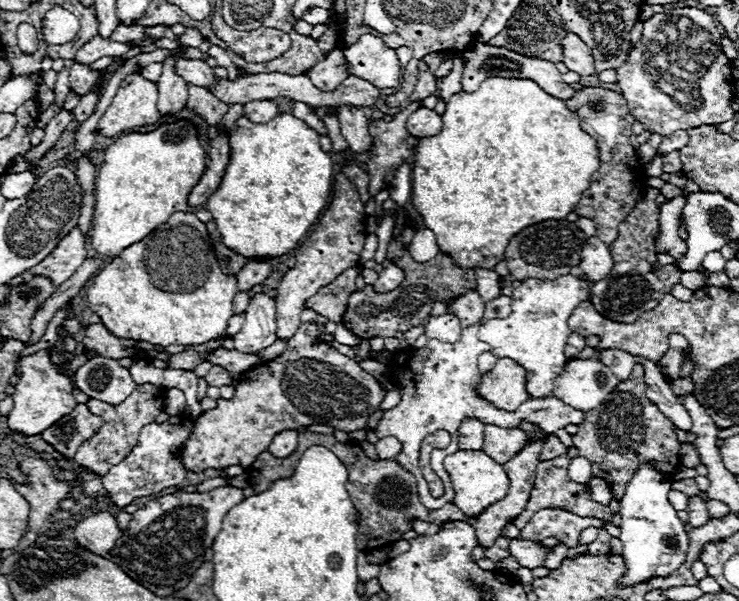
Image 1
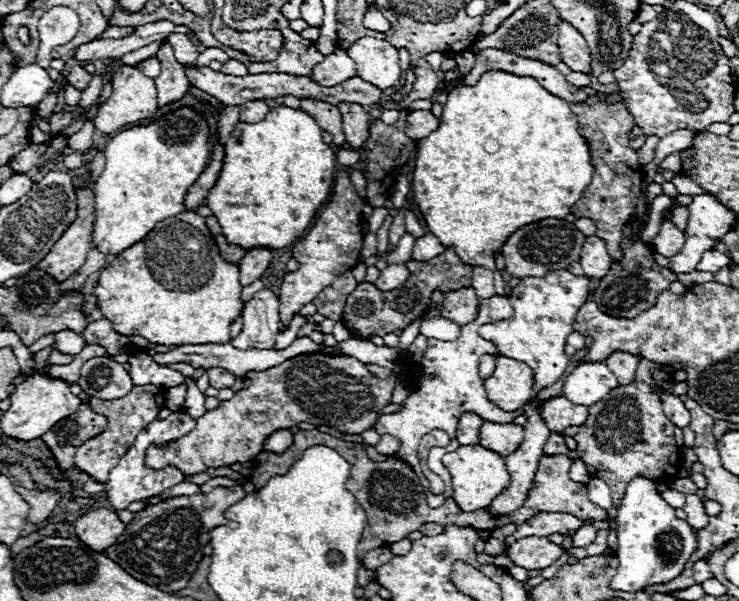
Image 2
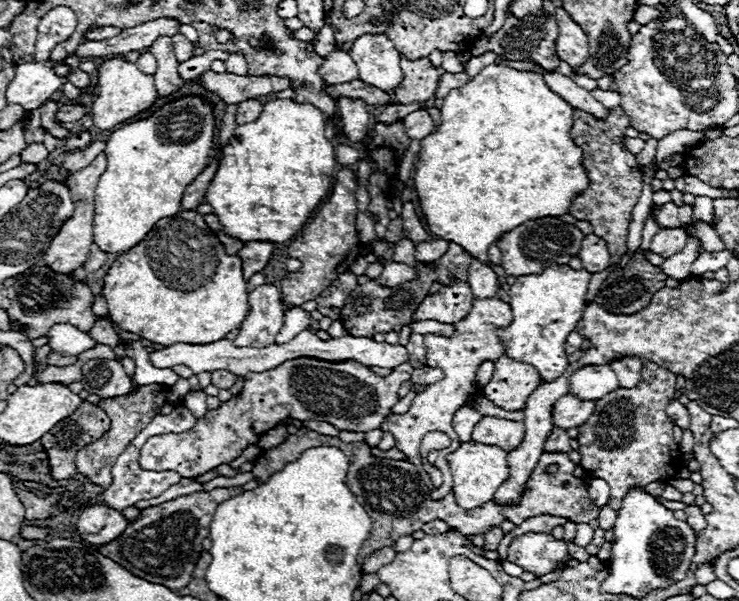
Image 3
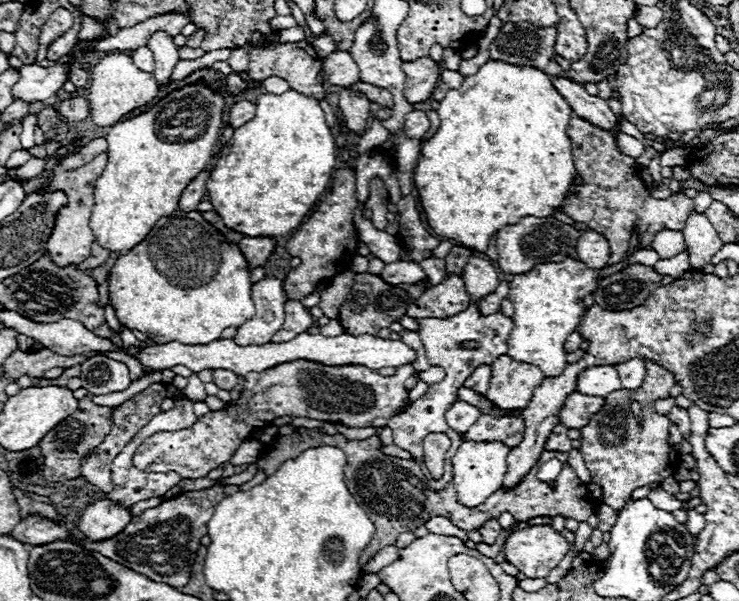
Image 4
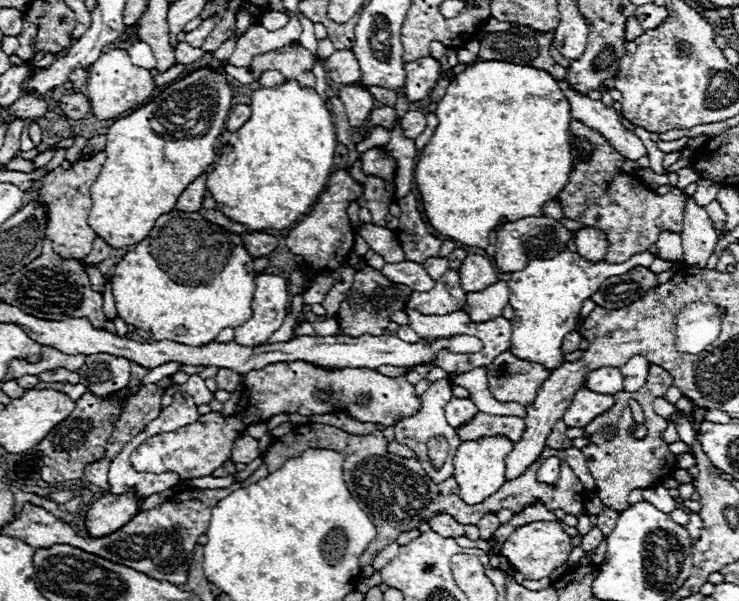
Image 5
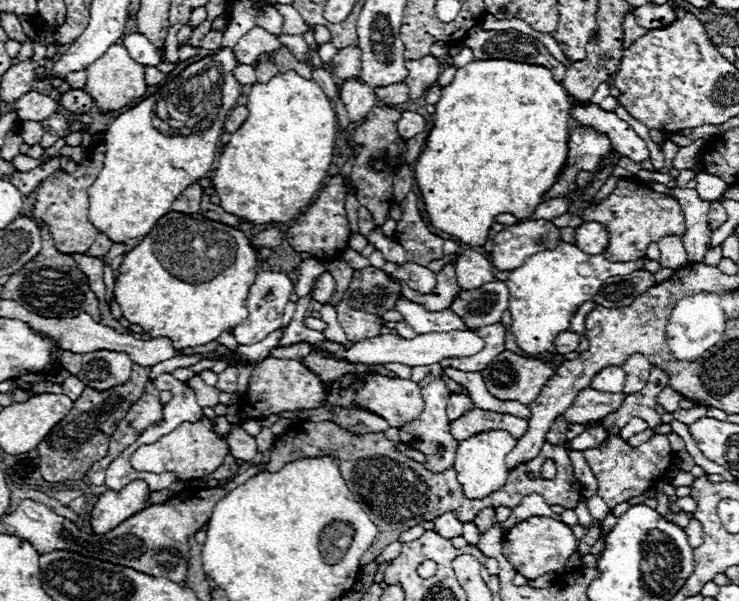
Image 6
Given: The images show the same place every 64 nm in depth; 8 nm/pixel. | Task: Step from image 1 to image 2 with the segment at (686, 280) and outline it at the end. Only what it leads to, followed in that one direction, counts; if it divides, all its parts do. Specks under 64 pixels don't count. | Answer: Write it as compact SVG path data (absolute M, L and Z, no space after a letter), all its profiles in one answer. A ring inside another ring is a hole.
M692 271L686 274L678 274L677 279L683 283L685 287L690 287L695 284L702 284L714 280L714 275L710 272Z

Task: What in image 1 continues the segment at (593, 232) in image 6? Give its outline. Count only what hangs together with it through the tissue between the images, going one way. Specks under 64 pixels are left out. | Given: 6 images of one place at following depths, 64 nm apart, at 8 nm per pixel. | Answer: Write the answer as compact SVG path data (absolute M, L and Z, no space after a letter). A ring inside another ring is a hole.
M596 236L588 238L588 244L584 244L584 252L582 252L582 260L580 260L580 268L584 270L586 278L592 282L604 280L604 276L608 276L612 266L614 266L614 262L612 262L608 244L604 244Z

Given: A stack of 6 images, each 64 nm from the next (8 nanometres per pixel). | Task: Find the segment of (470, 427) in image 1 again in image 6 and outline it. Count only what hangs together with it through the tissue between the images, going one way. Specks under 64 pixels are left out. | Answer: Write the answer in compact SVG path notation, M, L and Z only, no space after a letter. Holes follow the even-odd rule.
M452 394L450 396L450 402L446 406L446 414L448 414L448 420L458 420L460 416L464 416L468 410L472 410L474 404L470 400L468 394Z

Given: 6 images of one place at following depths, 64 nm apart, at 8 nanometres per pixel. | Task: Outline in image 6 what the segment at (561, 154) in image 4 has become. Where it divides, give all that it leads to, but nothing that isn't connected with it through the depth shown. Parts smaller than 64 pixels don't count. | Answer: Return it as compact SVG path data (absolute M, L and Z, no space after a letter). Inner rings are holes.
M474 60L458 68L450 86L442 88L434 128L414 164L414 178L432 226L456 236L464 244L484 246L498 214L532 216L566 162L570 110L566 90L554 82L548 68L510 60Z

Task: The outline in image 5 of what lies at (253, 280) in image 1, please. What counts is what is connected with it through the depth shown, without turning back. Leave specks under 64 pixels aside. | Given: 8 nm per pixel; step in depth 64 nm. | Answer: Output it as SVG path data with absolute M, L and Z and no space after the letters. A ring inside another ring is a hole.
M256 232L256 234L242 234L242 244L252 254L252 258L262 258L278 246L278 240L272 234Z

